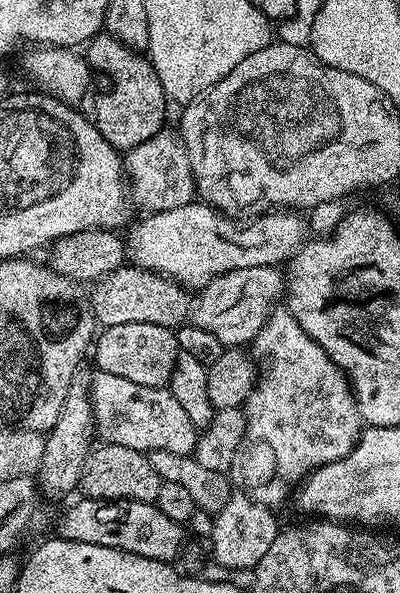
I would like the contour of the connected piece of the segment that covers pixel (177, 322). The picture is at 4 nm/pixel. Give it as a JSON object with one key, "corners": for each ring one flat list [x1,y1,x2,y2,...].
{"corners":[[122,267,94,282,89,300,91,312,100,326,121,323,155,323,157,327,175,329,184,324,193,313,193,297,182,285,170,277,151,273,138,267]]}

